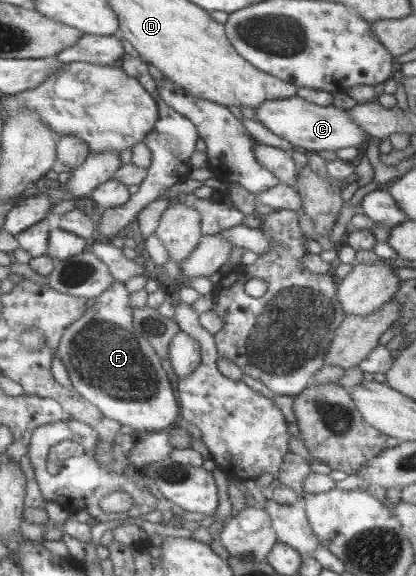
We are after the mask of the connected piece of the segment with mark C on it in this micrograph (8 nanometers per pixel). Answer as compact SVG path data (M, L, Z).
M294 95L292 98L269 100L256 109L256 118L272 133L286 139L293 146L299 146L306 151L341 151L347 147L364 147L371 135L357 123L347 110L335 105L327 107L311 103Z

